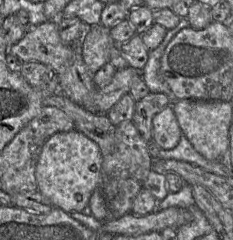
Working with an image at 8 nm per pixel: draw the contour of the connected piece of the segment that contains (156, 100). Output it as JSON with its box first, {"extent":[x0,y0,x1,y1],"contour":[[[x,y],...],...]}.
{"extent":[132,92,170,142],"contour":[[[152,92],[135,103],[132,121],[146,142],[152,140],[153,117],[170,104],[165,94]]]}

